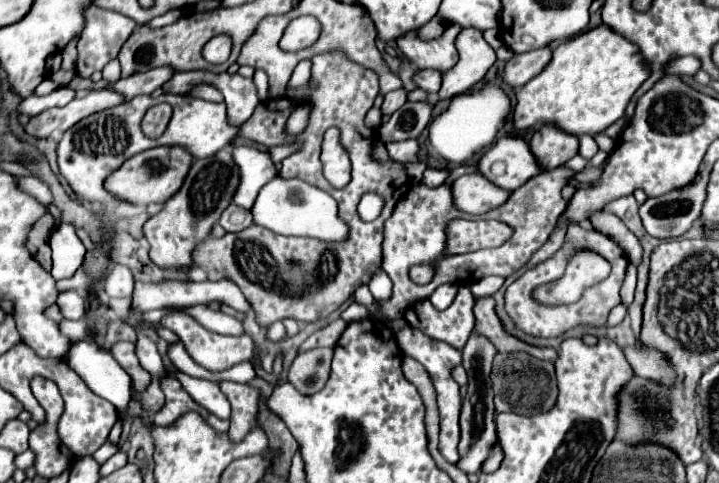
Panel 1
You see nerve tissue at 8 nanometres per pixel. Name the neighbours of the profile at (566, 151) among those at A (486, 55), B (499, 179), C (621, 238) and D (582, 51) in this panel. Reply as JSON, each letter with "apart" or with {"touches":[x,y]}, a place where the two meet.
{"A":"apart","B":{"touches":[533,156]},"C":"apart","D":{"touches":[558,130]}}

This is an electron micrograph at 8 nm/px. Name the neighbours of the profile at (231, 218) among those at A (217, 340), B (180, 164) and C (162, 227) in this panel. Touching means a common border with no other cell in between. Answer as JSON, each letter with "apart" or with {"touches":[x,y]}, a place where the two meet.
{"A":"apart","B":"apart","C":{"touches":[222,211]}}

